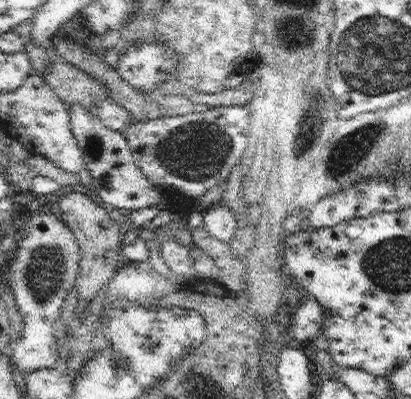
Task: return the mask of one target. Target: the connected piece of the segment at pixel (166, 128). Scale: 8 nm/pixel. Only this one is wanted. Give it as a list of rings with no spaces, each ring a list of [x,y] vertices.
[[[248,105],[205,107],[203,114],[133,121],[121,134],[143,174],[154,185],[170,186],[169,209],[183,209],[181,214],[187,219],[193,203],[207,190],[218,184],[234,183],[236,168],[247,148],[249,115]]]

